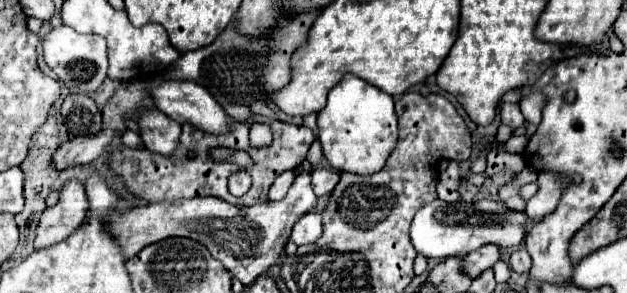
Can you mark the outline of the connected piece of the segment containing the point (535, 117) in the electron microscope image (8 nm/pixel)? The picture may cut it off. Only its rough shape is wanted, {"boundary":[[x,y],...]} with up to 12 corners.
{"boundary":[[529,94],[519,102],[529,124],[541,122],[545,96]]}

